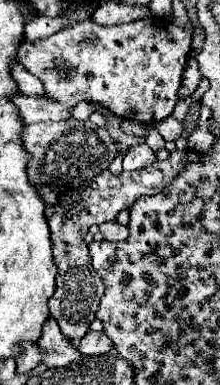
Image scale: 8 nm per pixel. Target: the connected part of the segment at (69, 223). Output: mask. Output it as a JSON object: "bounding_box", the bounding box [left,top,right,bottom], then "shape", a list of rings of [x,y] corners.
{"bounding_box":[46,150,200,344],"shape":[[[174,150],[166,162],[156,162],[149,167],[134,172],[124,172],[122,176],[114,176],[108,170],[102,172],[96,180],[84,184],[78,190],[70,190],[62,196],[60,204],[54,208],[46,208],[46,222],[50,226],[50,240],[54,250],[54,262],[58,264],[56,292],[50,298],[50,316],[58,322],[62,336],[72,344],[78,344],[80,338],[90,330],[90,322],[96,318],[100,298],[104,294],[104,284],[100,276],[92,270],[90,254],[84,242],[88,228],[92,224],[102,224],[116,220],[118,212],[128,210],[140,196],[152,196],[162,192],[174,178],[180,174],[188,162],[200,162],[200,154],[192,150]]]}

